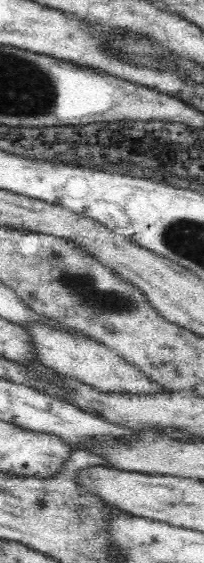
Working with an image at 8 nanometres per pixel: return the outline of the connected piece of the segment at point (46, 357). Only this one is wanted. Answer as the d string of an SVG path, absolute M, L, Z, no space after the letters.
M36 324L23 327L26 327L31 333L34 353L40 360L40 364L48 366L61 376L77 380L104 393L143 396L168 392L166 388L157 385L157 382L147 378L147 375L141 373L136 366L131 366L126 360L123 360L114 350L99 342L83 339L79 335L63 333L45 325Z

